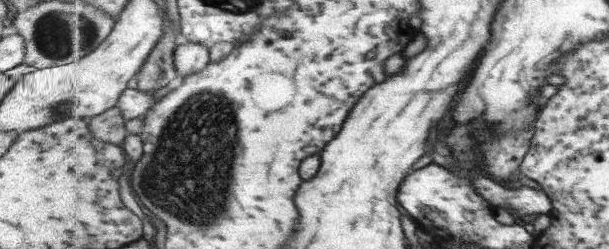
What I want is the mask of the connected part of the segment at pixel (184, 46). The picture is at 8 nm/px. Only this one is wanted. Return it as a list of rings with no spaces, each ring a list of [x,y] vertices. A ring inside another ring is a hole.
[[[180,41],[174,56],[174,65],[184,78],[201,72],[210,60],[210,48],[198,42]]]

